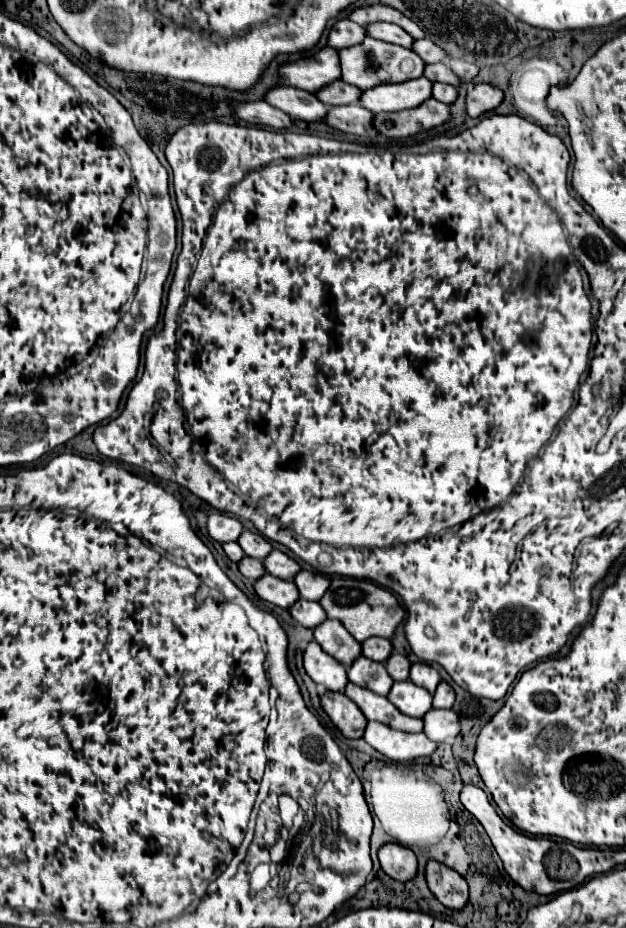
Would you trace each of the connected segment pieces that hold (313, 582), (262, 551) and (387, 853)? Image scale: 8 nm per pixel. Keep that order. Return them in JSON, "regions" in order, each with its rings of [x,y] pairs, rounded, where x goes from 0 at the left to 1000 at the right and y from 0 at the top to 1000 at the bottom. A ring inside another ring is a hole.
{"regions":[[[[482,613],[479,620],[470,622],[470,628],[479,637],[479,643],[489,648],[508,648],[511,641],[518,641],[518,637],[524,635],[524,622],[505,615],[489,615]]],[[[396,570],[387,572],[387,577],[380,579],[380,587],[387,589],[387,594],[396,598],[396,600],[406,600],[406,602],[422,602],[422,598],[428,598],[428,594],[435,594],[435,587],[412,574],[403,574]]],[[[613,908],[604,917],[604,928],[626,947],[636,949],[652,949],[665,943],[668,928],[658,915],[639,911],[639,908]]]]}

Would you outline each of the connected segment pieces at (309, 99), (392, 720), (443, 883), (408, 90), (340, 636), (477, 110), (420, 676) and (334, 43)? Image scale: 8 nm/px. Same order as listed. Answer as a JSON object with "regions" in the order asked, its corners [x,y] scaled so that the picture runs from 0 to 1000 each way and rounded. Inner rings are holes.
{"regions":[[[[457,92],[428,96],[422,109],[460,122],[466,128],[482,128],[482,130],[511,130],[518,126],[518,120],[524,120],[524,113],[511,111],[498,100]]],[[[556,736],[550,742],[550,749],[575,762],[575,766],[588,777],[607,777],[626,786],[649,788],[649,790],[668,790],[677,783],[674,775],[658,775],[633,766],[633,762],[626,762],[626,758],[620,758],[617,751],[607,751],[581,740],[569,740],[565,736]]],[[[687,926],[681,930],[681,949],[696,969],[719,980],[738,980],[748,971],[748,954],[735,941],[716,932]]],[[[681,83],[655,85],[633,92],[601,92],[578,98],[572,111],[594,122],[642,120],[671,113],[690,102],[690,89]]],[[[521,667],[508,676],[502,676],[502,689],[524,706],[540,710],[553,719],[578,704],[575,693],[537,667]]],[[[754,92],[744,100],[744,126],[767,126],[802,111],[802,98],[786,92]]],[[[671,712],[671,714],[658,714],[658,719],[655,719],[655,734],[671,738],[671,740],[677,740],[687,747],[693,747],[696,738],[703,736],[703,727],[700,727],[700,723],[690,717]]],[[[546,20],[524,36],[524,48],[534,53],[550,53],[550,51],[562,51],[562,48],[575,46],[581,40],[585,40],[581,29],[562,25],[556,20]]]]}

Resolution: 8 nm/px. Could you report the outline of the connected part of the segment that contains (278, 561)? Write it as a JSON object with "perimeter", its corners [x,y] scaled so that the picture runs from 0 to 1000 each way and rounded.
{"perimeter":[[[438,592],[419,607],[422,607],[425,617],[447,622],[447,624],[460,624],[460,626],[479,615],[479,609],[466,600],[460,600],[457,596],[450,596],[444,592]]]}

